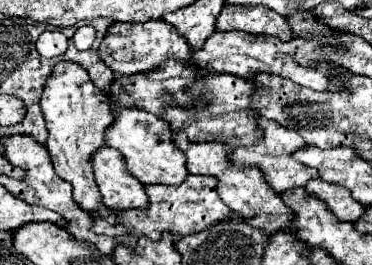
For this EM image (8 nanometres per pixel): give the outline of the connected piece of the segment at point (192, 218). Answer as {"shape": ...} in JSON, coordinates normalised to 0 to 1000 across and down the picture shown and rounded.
{"shape":[[[508,657],[497,687],[487,687],[487,702],[390,702],[390,725],[401,732],[401,777],[390,792],[325,792],[325,808],[298,800],[309,838],[298,838],[293,823],[272,823],[272,808],[255,808],[250,875],[298,898],[358,875],[384,883],[406,906],[427,906],[433,875],[444,868],[454,868],[465,891],[503,891],[540,875],[621,808],[616,777],[605,777],[605,762],[594,762],[583,732],[583,672],[573,664]]]}

